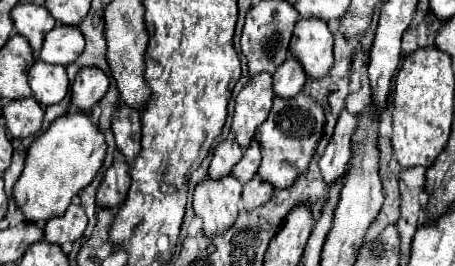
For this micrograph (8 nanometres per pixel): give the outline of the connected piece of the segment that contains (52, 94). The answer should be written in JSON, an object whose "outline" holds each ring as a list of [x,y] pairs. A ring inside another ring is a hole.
{"outline":[[[36,60],[36,64],[28,72],[28,82],[34,92],[34,98],[42,106],[58,104],[68,94],[68,76],[64,66],[52,66],[42,60]]]}

